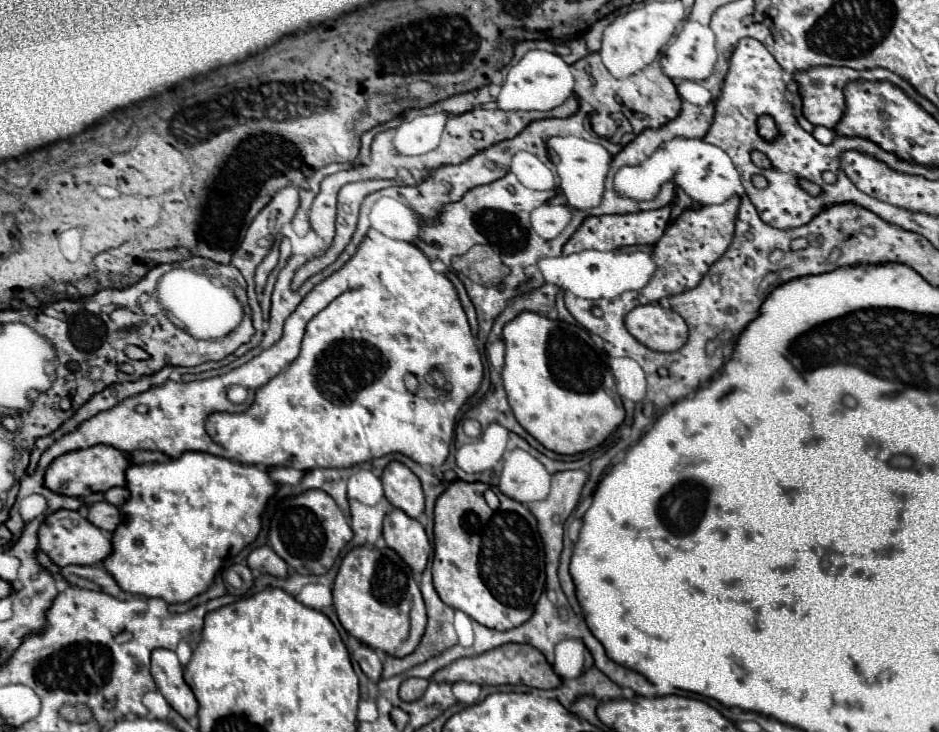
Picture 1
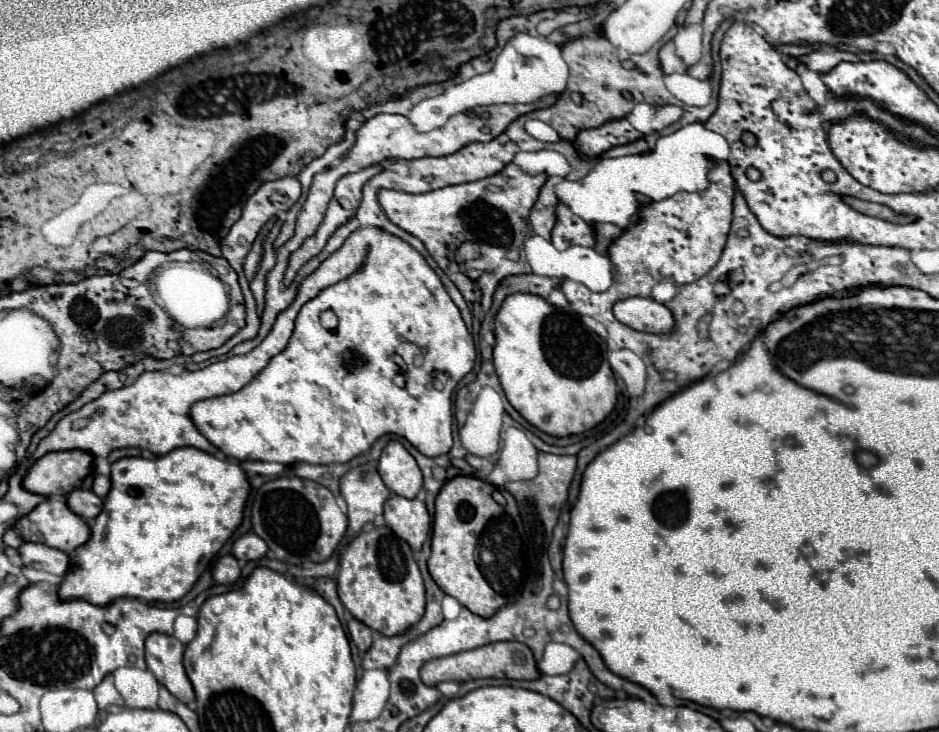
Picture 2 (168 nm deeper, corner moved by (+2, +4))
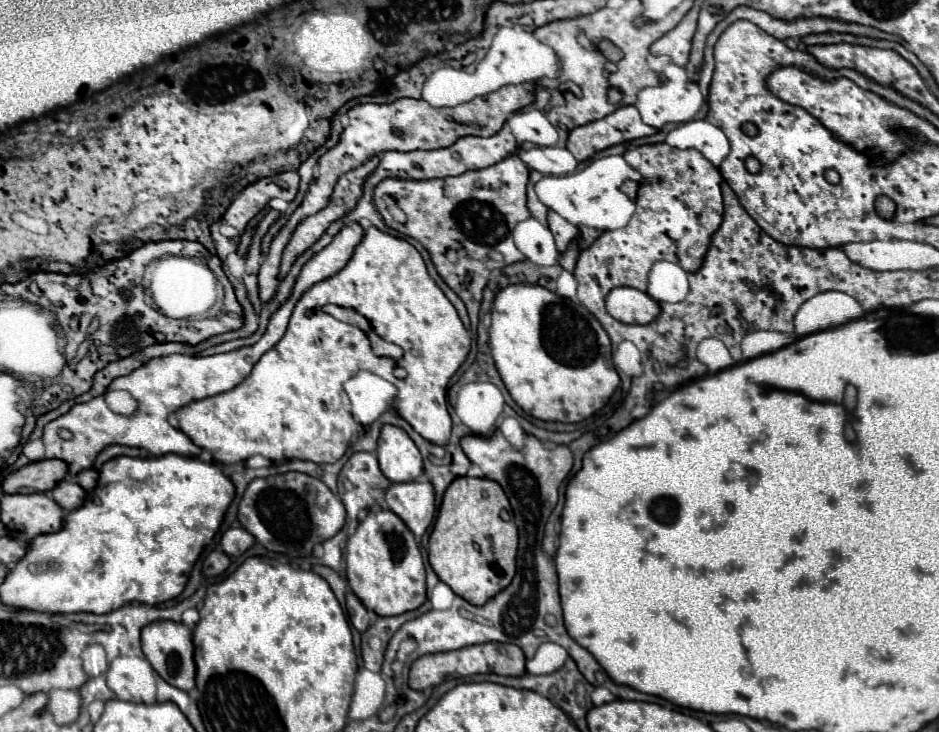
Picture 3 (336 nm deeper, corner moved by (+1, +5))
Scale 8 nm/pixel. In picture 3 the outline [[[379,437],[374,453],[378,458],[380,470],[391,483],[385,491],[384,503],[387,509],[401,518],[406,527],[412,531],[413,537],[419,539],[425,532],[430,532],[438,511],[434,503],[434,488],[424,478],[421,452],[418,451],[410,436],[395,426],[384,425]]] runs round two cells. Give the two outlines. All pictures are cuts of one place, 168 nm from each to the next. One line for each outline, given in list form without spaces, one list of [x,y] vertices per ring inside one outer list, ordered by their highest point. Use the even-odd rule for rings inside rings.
[[[384,425],[374,453],[379,468],[390,483],[421,481],[423,459],[410,436],[395,426]]]
[[[426,478],[421,481],[391,483],[385,491],[385,505],[412,531],[413,537],[421,538],[435,521],[437,507],[434,488]]]

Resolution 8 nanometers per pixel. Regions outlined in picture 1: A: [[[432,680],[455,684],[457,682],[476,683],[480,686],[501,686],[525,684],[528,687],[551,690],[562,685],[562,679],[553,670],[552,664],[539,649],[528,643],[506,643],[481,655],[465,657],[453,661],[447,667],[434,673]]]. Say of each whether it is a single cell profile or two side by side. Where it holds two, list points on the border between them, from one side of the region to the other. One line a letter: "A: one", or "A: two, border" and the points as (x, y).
A: one

